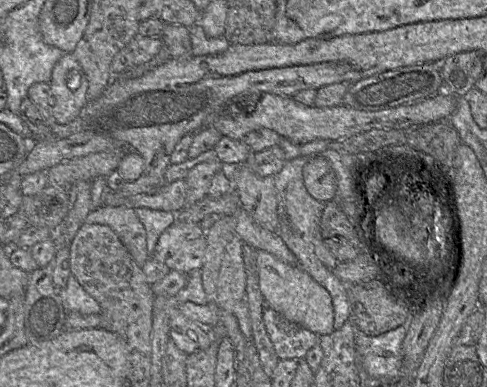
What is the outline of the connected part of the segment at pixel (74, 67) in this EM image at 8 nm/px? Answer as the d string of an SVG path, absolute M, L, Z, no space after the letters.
M66 53L55 64L49 85L54 98L55 121L58 124L73 121L88 102L88 80L72 53Z

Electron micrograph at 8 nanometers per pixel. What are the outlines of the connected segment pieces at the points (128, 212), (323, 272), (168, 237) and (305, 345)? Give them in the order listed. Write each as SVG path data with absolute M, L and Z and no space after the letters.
M102 206L92 210L85 223L110 227L140 267L148 260L146 230L135 209L127 206Z
M298 157L285 162L282 171L274 176L274 185L278 200L279 230L278 235L297 258L298 266L329 293L334 310L334 331L342 327L350 316L347 300L347 285L326 268L315 254L315 238L320 234L320 218L327 203L313 198L306 189L303 168L314 157Z
M175 222L159 237L151 258L166 264L171 271L189 274L202 267L206 245L206 232L199 224Z
M265 301L263 321L279 360L298 360L318 344L318 335L286 320Z

